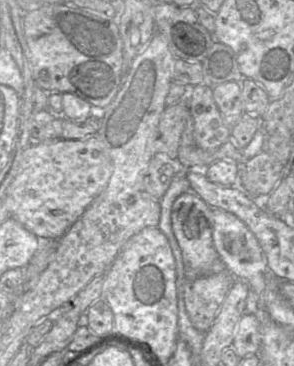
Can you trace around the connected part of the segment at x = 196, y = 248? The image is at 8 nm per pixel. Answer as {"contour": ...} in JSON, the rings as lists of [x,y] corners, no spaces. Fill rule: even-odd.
{"contour":[[[192,191],[176,198],[171,209],[172,230],[181,249],[188,281],[227,270],[213,245],[213,208]]]}

